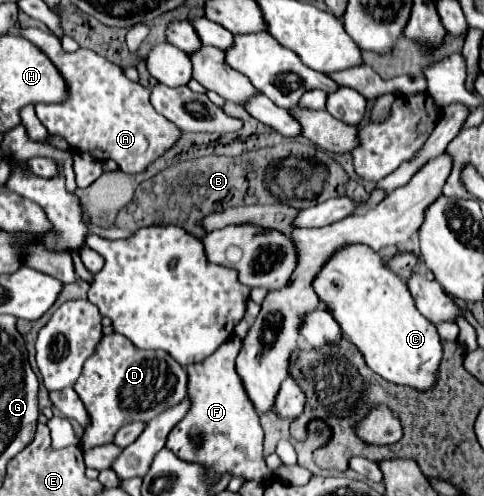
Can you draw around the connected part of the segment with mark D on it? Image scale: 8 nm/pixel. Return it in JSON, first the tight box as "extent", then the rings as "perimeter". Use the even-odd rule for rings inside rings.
{"extent":[74,334,188,450],"perimeter":[[[110,334],[98,344],[98,352],[86,360],[78,384],[74,384],[80,400],[92,416],[86,428],[80,448],[90,450],[114,442],[116,432],[128,422],[150,422],[168,406],[178,404],[188,396],[188,374],[186,370],[162,350],[136,348],[126,336]]]}

